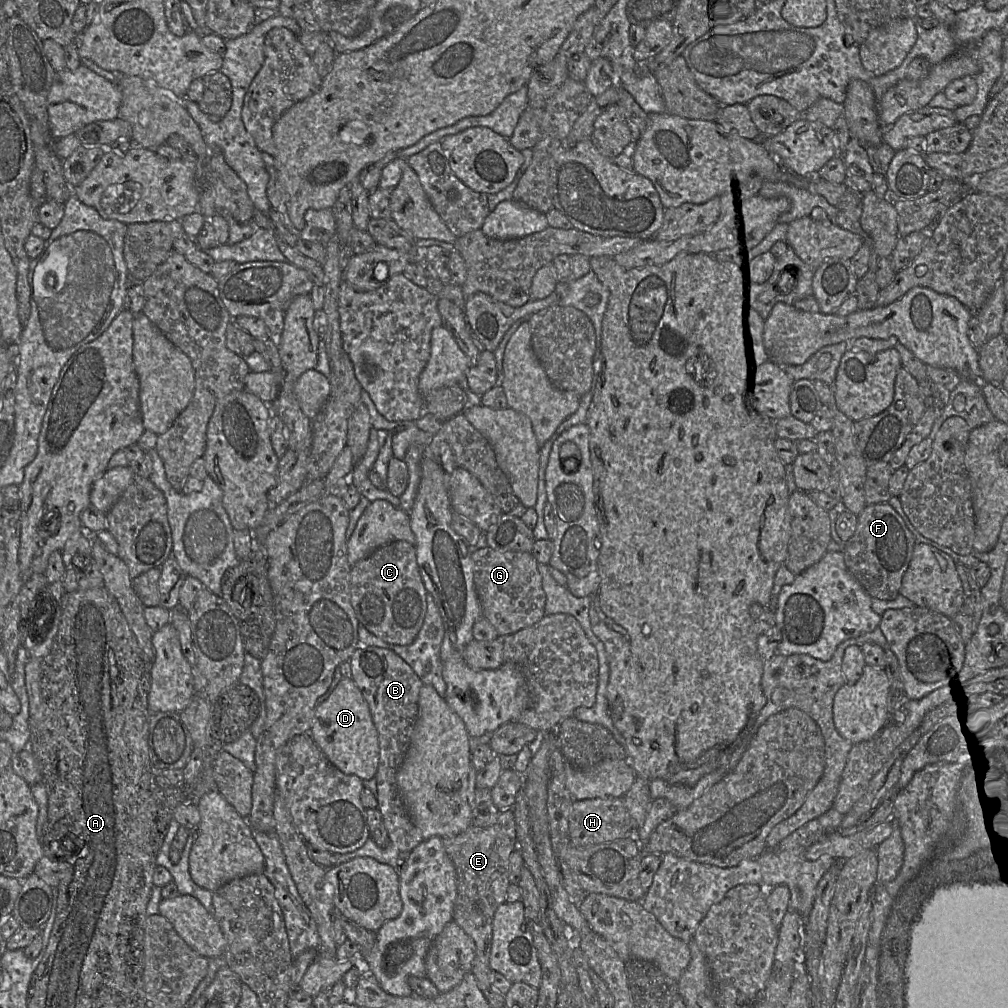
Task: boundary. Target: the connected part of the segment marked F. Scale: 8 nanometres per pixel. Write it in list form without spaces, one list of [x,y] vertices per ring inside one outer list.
[[[888,502],[866,505],[857,515],[854,534],[843,543],[845,565],[867,594],[871,598],[894,600],[916,545],[915,537],[895,509]]]

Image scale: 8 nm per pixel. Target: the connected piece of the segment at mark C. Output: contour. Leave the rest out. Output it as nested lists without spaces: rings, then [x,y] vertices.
[[[394,541],[357,562],[350,570],[350,593],[359,625],[389,644],[405,646],[414,641],[427,610],[427,590],[413,545]]]

